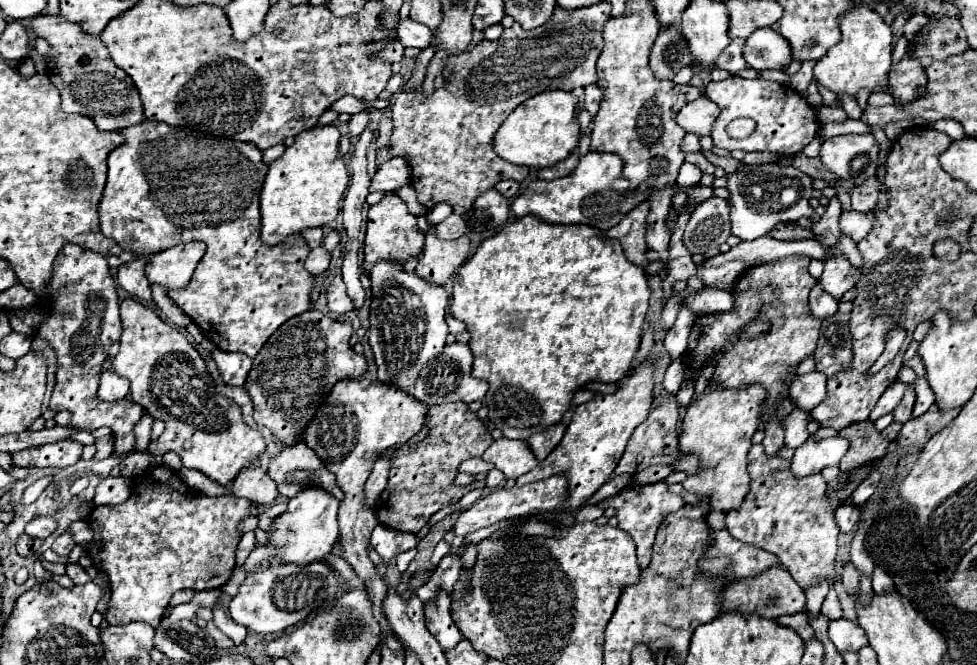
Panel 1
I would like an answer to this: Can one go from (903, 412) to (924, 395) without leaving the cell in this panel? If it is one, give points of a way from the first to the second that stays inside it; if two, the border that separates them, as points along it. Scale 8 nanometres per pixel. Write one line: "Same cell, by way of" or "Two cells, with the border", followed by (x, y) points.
Two cells, with the border (911, 386), (916, 396), (913, 408), (913, 417)

